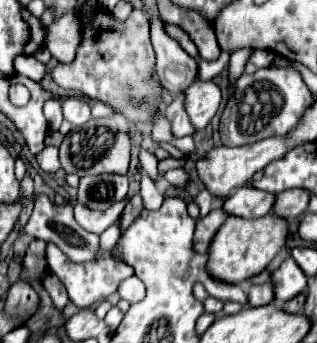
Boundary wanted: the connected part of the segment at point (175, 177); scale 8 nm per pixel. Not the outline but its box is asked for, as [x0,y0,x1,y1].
[164,168,190,188]

